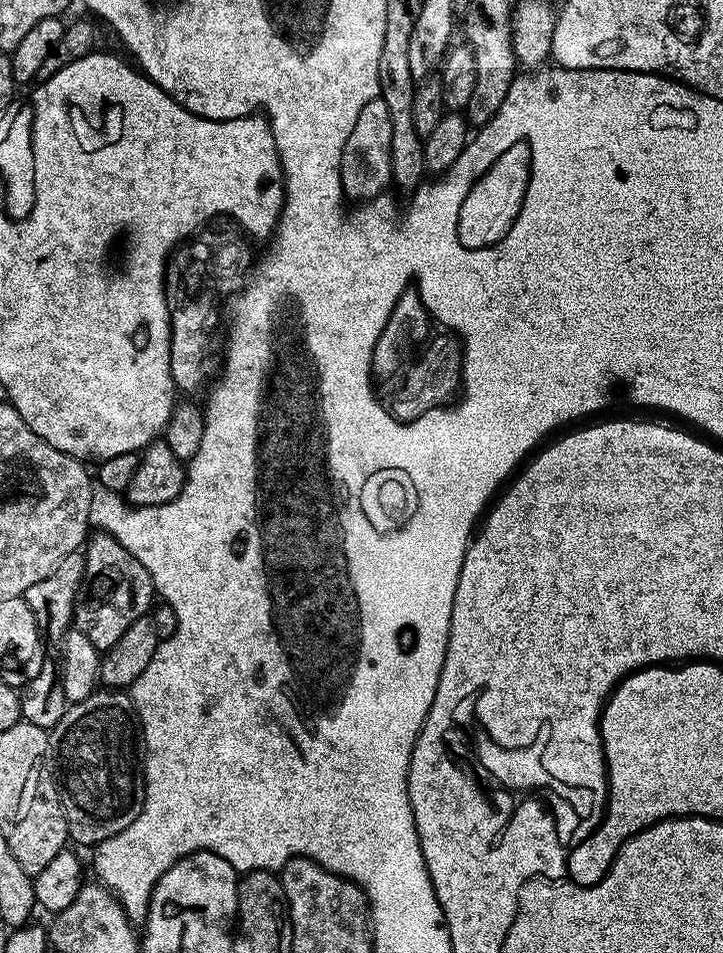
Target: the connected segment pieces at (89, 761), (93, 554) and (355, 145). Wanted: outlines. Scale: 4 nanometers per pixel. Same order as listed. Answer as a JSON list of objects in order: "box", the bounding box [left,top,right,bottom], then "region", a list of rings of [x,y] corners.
[{"box":[50,690,146,845],"region":[[[97,690],[82,702],[68,704],[56,727],[51,729],[50,739],[54,745],[55,759],[58,761],[64,815],[68,817],[68,835],[73,845],[101,844],[106,838],[114,838],[114,834],[126,830],[126,826],[130,826],[130,822],[134,822],[134,818],[142,814],[146,755],[144,731],[140,725],[140,715],[136,713],[132,697],[127,691]]]},{"box":[74,530,154,654],"region":[[[104,530],[95,534],[97,536],[93,535],[83,549],[82,599],[76,606],[74,626],[94,642],[97,652],[104,654],[118,642],[118,638],[122,638],[122,634],[126,634],[126,630],[130,630],[130,626],[134,626],[134,622],[149,615],[154,589],[148,568],[126,550],[124,543]]]},{"box":[340,98,392,202],"region":[[[382,98],[366,102],[358,114],[358,122],[350,130],[350,138],[344,143],[340,163],[340,181],[347,199],[352,202],[367,202],[376,199],[392,184],[392,163],[390,162],[390,138],[392,123],[390,110]]]}]

